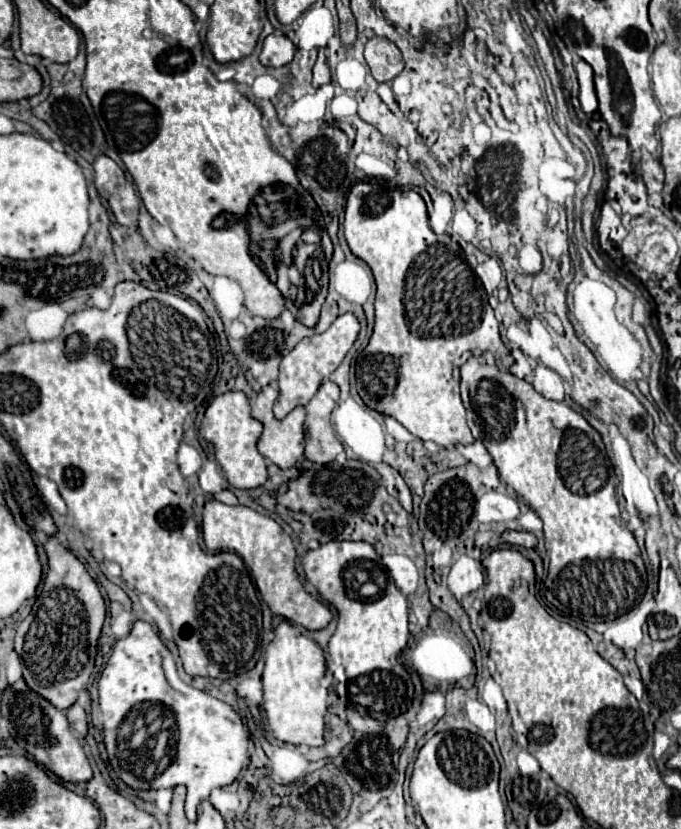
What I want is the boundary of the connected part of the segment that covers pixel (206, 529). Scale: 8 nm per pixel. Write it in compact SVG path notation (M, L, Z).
M207 501L203 509L201 531L209 551L233 551L243 557L250 576L253 577L263 601L273 615L283 615L287 621L305 629L317 631L329 625L332 614L323 603L311 597L295 571L295 547L291 537L267 515L243 505L225 505L219 501Z

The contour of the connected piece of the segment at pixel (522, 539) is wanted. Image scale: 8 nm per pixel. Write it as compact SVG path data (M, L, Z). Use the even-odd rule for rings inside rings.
M509 529L509 531L503 533L503 539L507 543L511 543L511 545L519 545L519 547L527 547L527 549L537 545L537 537L533 533L529 533L529 531L511 531Z

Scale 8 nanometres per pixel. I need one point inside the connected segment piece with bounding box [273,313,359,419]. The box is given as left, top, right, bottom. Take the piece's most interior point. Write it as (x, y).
(316, 357)

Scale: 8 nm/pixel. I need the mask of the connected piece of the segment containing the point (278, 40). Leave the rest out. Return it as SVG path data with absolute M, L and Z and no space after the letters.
M271 33L263 41L263 51L259 55L259 61L267 67L283 67L291 63L295 55L295 45L291 39L287 39L283 33Z

